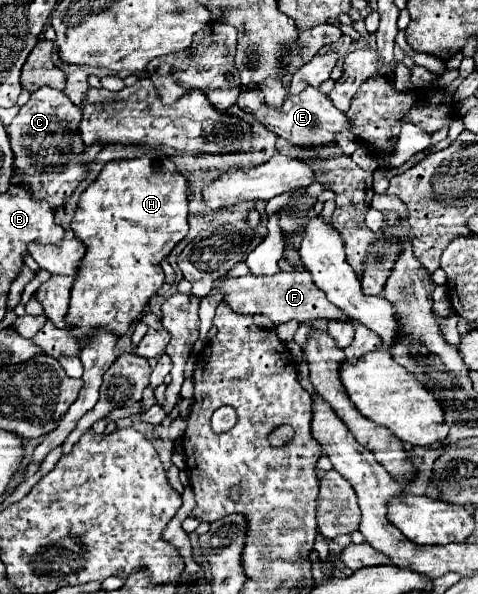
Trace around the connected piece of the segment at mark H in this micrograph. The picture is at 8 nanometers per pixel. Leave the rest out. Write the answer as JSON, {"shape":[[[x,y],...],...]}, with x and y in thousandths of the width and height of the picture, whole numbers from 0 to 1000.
{"shape":[[[349,264],[316,268],[262,268],[220,274],[207,298],[169,325],[165,348],[149,372],[149,389],[178,412],[178,433],[161,449],[161,463],[149,487],[149,513],[140,524],[140,547],[161,557],[149,557],[165,577],[178,577],[199,554],[220,554],[241,567],[270,561],[274,547],[299,530],[312,503],[341,480],[337,439],[358,426],[358,419],[391,396],[391,305],[383,295],[366,291],[366,274]]]}

